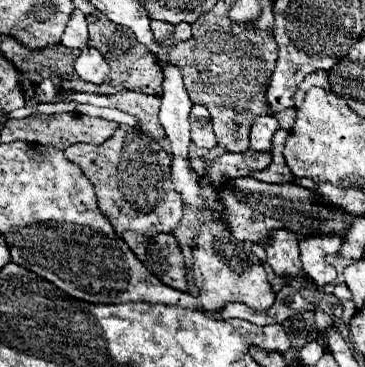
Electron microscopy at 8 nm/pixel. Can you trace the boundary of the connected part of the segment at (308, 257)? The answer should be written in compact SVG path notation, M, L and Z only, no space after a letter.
M335 235L329 237L307 237L299 243L301 247L301 263L309 279L313 279L315 285L323 287L335 281L337 273L335 267L331 267L325 257L331 253L337 253L341 249L341 239Z

